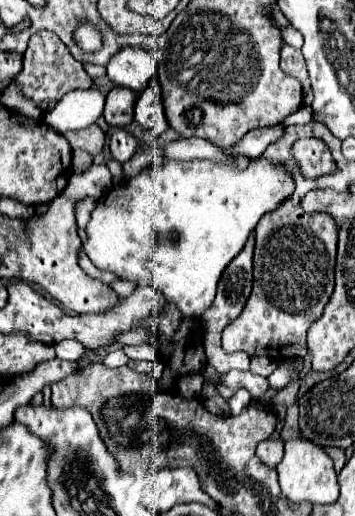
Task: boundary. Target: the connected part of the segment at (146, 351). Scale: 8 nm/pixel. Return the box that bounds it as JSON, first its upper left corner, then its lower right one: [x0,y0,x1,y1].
[123,344,158,361]

